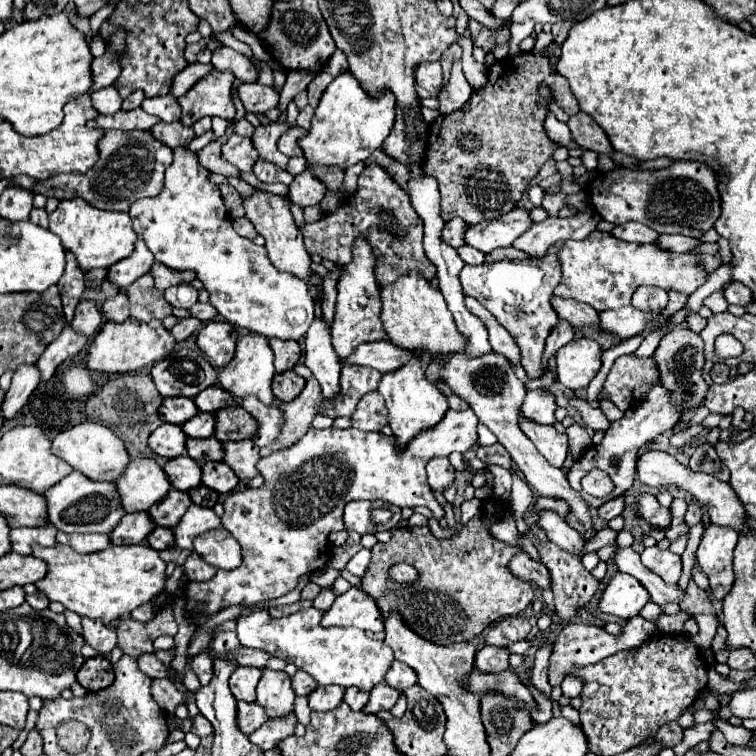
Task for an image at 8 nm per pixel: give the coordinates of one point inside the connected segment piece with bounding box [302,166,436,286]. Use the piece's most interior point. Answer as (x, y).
(380, 210)

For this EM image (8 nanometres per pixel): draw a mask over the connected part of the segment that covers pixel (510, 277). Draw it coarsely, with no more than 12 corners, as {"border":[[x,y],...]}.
{"border":[[503,260],[460,270],[476,298],[516,338],[528,378],[556,312],[560,262]]}

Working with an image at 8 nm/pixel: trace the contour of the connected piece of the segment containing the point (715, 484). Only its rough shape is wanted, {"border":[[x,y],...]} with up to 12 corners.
{"border":[[666,452],[638,458],[646,486],[678,486],[710,522],[740,534],[746,512],[730,484],[682,466]]}

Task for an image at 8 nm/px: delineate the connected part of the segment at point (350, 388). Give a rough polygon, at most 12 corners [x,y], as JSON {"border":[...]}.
{"border":[[342,366],[340,394],[322,398],[318,414],[350,416],[358,400],[376,390],[380,372]]}

